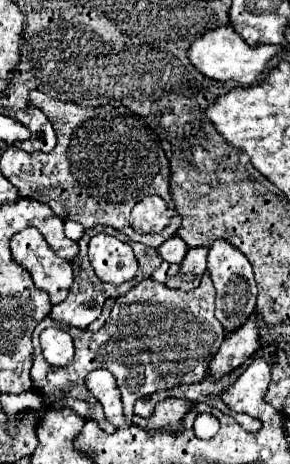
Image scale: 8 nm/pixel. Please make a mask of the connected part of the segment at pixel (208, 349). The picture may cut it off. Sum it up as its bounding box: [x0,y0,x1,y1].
[31,273,225,433]

